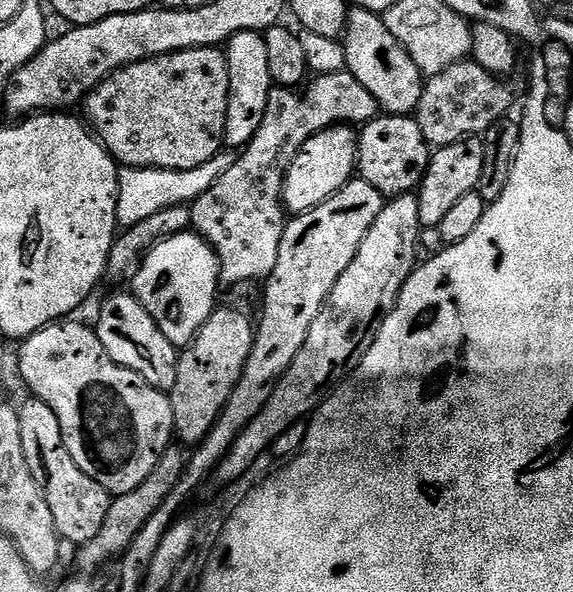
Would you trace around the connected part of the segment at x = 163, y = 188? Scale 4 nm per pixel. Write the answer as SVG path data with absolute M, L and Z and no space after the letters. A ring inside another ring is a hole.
M222 150L215 158L195 166L191 170L167 170L166 168L126 168L122 167L117 173L117 222L118 225L128 226L143 222L143 218L151 218L159 210L171 205L188 205L198 200L204 192L219 180L233 164L234 153Z

